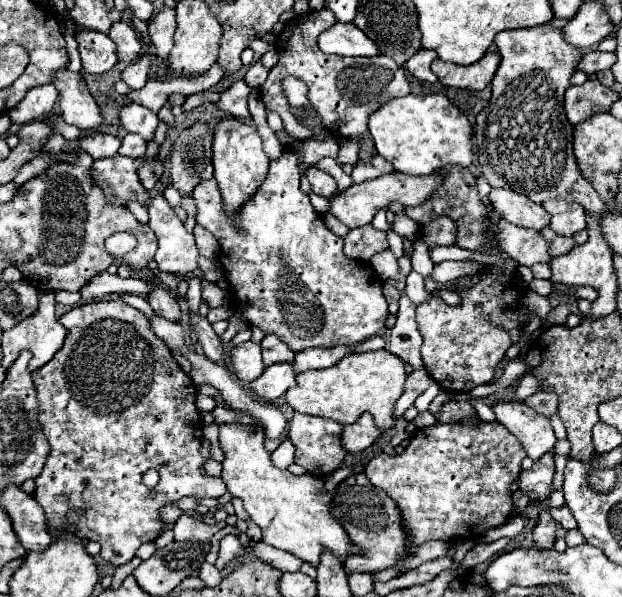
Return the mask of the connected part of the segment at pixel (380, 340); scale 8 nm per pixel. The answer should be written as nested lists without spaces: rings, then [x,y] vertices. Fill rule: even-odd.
[[[376,335],[376,337],[372,337],[372,339],[368,339],[368,341],[364,341],[364,343],[359,343],[356,346],[354,352],[361,353],[370,351],[370,349],[382,349],[386,345],[386,341],[384,341],[384,337],[382,335]]]

